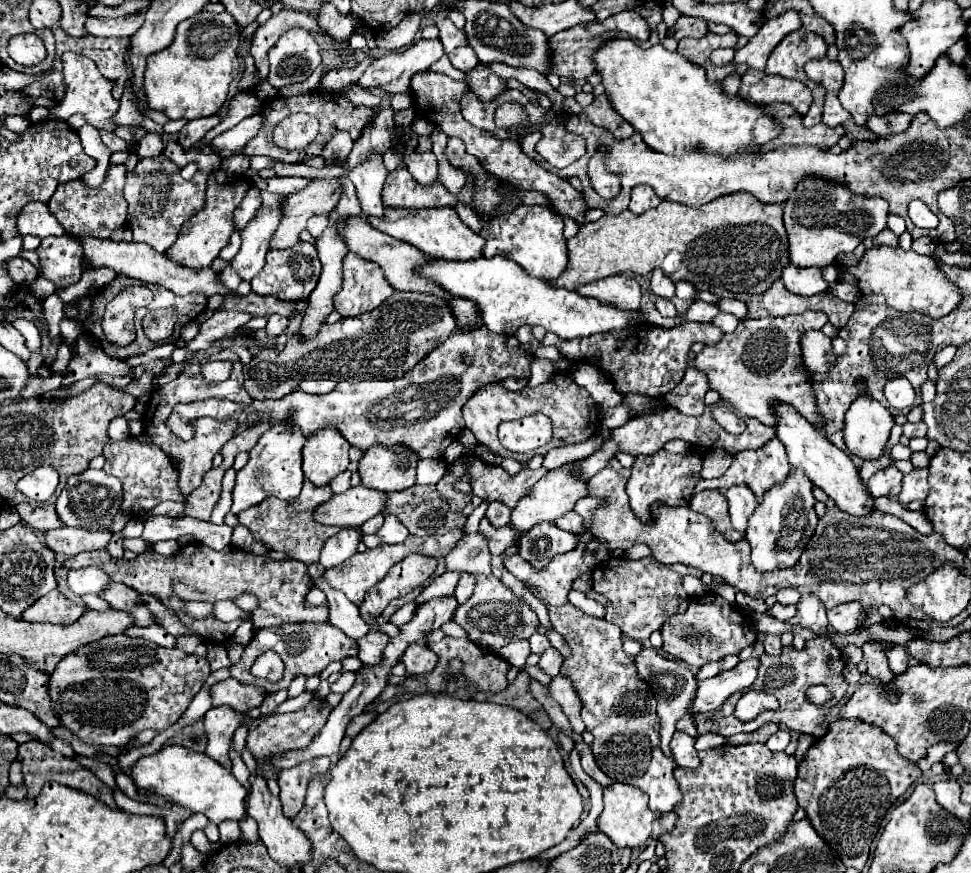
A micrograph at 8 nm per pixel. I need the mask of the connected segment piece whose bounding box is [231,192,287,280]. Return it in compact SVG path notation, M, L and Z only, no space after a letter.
M261 194L263 204L251 222L241 230L241 248L233 258L231 266L243 280L257 276L265 264L265 254L269 250L269 240L279 226L279 214L285 206L283 194Z

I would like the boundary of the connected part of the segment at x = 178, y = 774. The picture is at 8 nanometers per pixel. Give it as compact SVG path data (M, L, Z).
M165 746L159 752L141 758L133 766L133 782L139 790L153 790L157 796L165 796L183 808L205 814L213 824L221 824L225 820L241 822L247 816L247 788L239 784L227 768L223 768L207 754L183 746Z

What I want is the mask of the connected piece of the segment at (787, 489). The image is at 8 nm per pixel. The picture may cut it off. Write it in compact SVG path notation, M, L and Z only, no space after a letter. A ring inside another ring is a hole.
M791 468L787 480L769 488L763 494L761 504L751 514L747 526L747 542L751 544L751 560L759 572L771 572L775 568L791 568L797 564L801 552L805 550L809 538L817 526L813 498L813 482L801 468Z

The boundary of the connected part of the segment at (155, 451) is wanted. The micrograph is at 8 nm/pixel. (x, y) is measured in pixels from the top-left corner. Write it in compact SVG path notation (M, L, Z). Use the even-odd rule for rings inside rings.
M135 438L122 441L109 440L103 448L105 456L105 472L119 478L123 484L123 504L121 512L137 516L141 512L149 512L163 500L185 502L185 496L179 492L179 470L173 468L171 458L155 444L141 444ZM119 444L119 446L117 446ZM161 494L161 498L157 498Z

